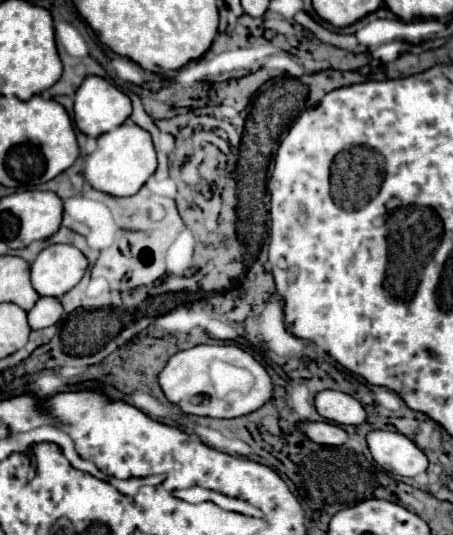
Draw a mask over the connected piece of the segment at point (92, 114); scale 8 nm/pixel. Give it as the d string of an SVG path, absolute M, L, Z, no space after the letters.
M87 77L75 93L75 125L89 137L99 137L131 115L131 99L103 77Z

